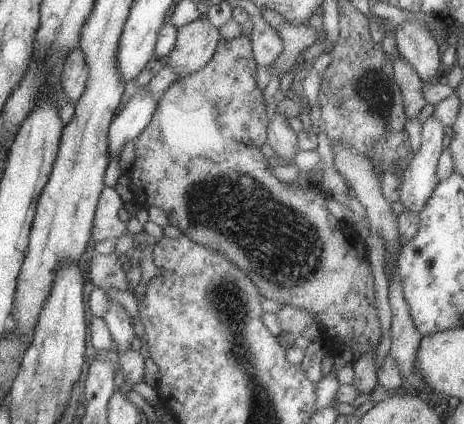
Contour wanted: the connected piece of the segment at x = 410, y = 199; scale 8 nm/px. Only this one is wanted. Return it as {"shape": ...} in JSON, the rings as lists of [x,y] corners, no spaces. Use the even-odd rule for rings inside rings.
{"shape":[[[433,114],[421,123],[420,147],[404,170],[404,178],[399,179],[398,192],[403,207],[416,213],[425,206],[426,200],[437,186],[437,158],[446,146],[444,126]]]}

